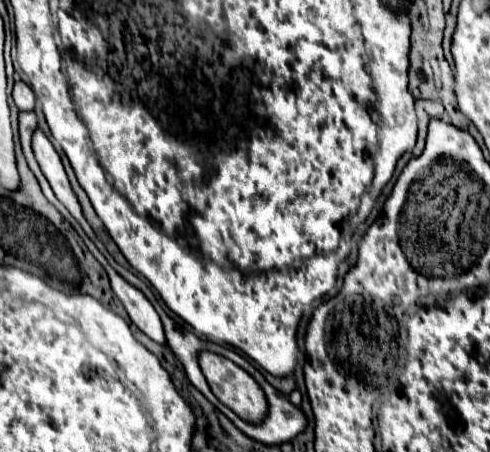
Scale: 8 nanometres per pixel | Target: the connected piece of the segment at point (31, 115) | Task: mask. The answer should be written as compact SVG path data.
M21 112L21 114L19 114L19 136L21 136L21 146L23 146L23 154L25 154L25 158L27 158L27 164L29 164L29 168L33 170L35 178L39 180L45 198L65 216L65 214L67 214L67 212L65 212L65 206L61 206L59 200L53 196L53 190L49 188L49 182L47 182L45 176L41 174L41 170L39 170L39 166L37 166L37 160L35 160L35 156L33 156L33 152L31 152L31 136L33 136L35 128L37 128L37 116L35 116L35 112Z

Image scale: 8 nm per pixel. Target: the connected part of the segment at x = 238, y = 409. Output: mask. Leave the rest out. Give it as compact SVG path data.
M199 352L197 356L199 368L203 372L203 376L207 378L212 392L225 406L229 406L237 416L241 416L247 422L261 422L265 412L268 410L267 399L263 396L263 390L259 384L255 384L255 380L237 364L233 364L231 360L227 360L221 354L215 352Z

